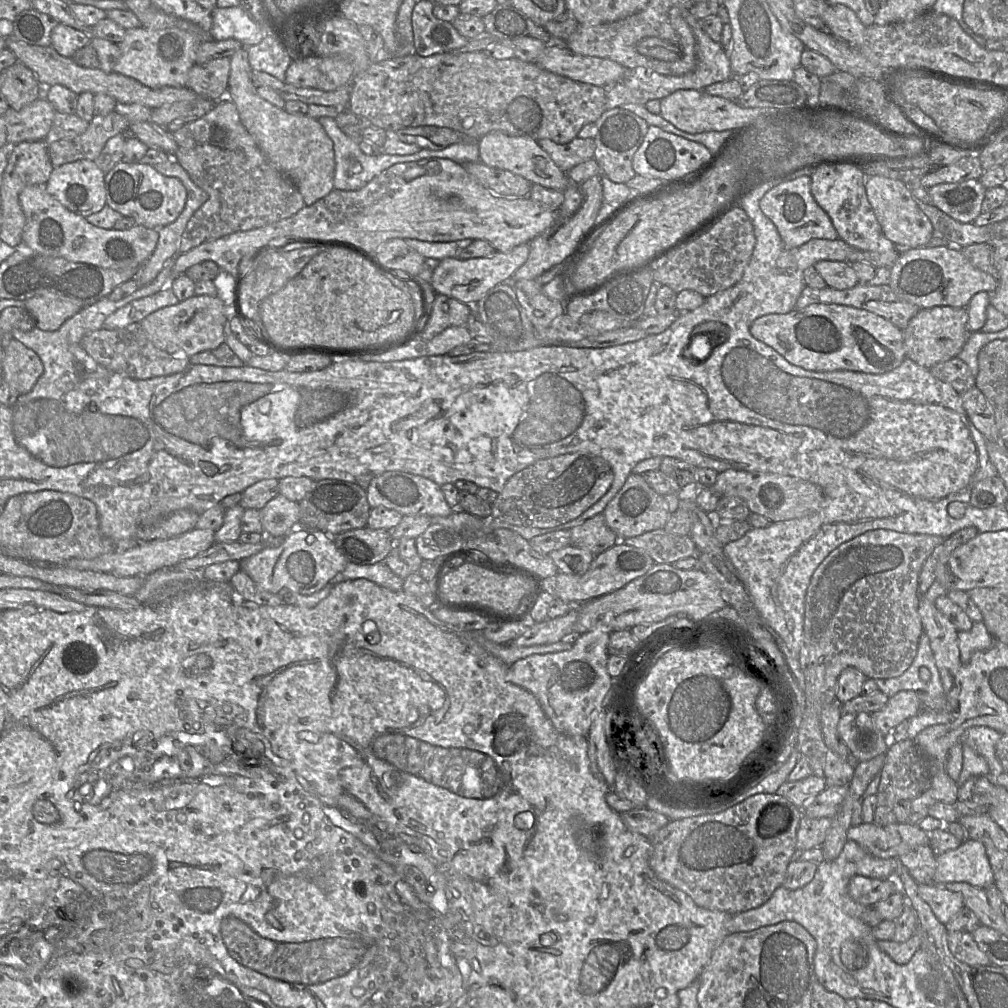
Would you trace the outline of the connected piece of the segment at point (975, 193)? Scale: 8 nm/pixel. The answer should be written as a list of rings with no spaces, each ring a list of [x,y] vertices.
[[[979,179],[941,183],[928,189],[933,205],[961,223],[973,223],[982,213],[986,191]]]

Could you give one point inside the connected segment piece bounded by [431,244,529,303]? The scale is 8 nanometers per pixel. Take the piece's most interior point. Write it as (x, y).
(469, 280)

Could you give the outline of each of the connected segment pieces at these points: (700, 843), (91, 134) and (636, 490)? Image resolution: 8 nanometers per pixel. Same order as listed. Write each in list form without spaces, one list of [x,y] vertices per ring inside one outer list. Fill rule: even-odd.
[[[759,793],[750,796],[741,803],[719,813],[704,814],[679,820],[672,820],[669,821],[666,826],[657,831],[653,836],[648,837],[652,845],[652,853],[649,859],[649,865],[660,880],[686,893],[689,897],[691,897],[697,906],[708,910],[724,911],[731,915],[735,915],[737,913],[761,906],[770,899],[773,892],[778,887],[782,886],[785,880],[788,865],[791,862],[793,854],[797,850],[797,831],[802,817],[802,809],[795,806],[785,797],[777,793]]]
[[[115,110],[106,115],[95,115],[84,133],[48,145],[52,166],[57,168],[78,160],[94,161],[110,138],[127,130],[127,119]]]
[[[633,472],[628,476],[623,487],[607,504],[603,514],[607,525],[615,532],[618,540],[663,529],[670,517],[670,512],[663,496],[648,485],[642,474]]]

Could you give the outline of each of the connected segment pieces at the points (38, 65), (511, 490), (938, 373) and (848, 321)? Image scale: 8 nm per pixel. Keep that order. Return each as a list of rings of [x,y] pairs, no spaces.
[[[14,36],[6,37],[6,48],[11,50],[14,55],[16,56],[16,59],[18,62],[25,65],[27,68],[29,68],[36,76],[39,83],[46,83],[50,86],[53,85],[62,85],[66,88],[70,89],[71,91],[75,92],[77,95],[83,93],[83,92],[90,92],[93,95],[98,93],[106,94],[113,99],[116,100],[116,102],[123,103],[123,104],[139,104],[146,106],[150,109],[156,109],[159,108],[165,104],[173,104],[176,102],[194,102],[199,100],[201,97],[197,93],[195,93],[193,90],[189,89],[188,87],[170,87],[165,86],[161,88],[150,88],[139,81],[116,73],[116,72],[110,72],[106,73],[103,70],[98,68],[84,68],[79,65],[77,65],[71,57],[64,57],[60,55],[54,48],[51,46],[37,46],[37,45],[30,45],[28,43],[25,43],[23,41],[20,41],[16,39]]]
[[[568,453],[536,461],[515,473],[491,504],[491,518],[512,525],[551,528],[572,521],[603,497],[614,480],[609,463],[590,453]]]
[[[957,356],[932,366],[929,371],[937,379],[950,384],[960,395],[976,386],[975,375]]]
[[[812,304],[787,314],[767,314],[752,322],[750,333],[789,363],[816,372],[883,374],[907,358],[903,330],[872,312],[840,304]]]

